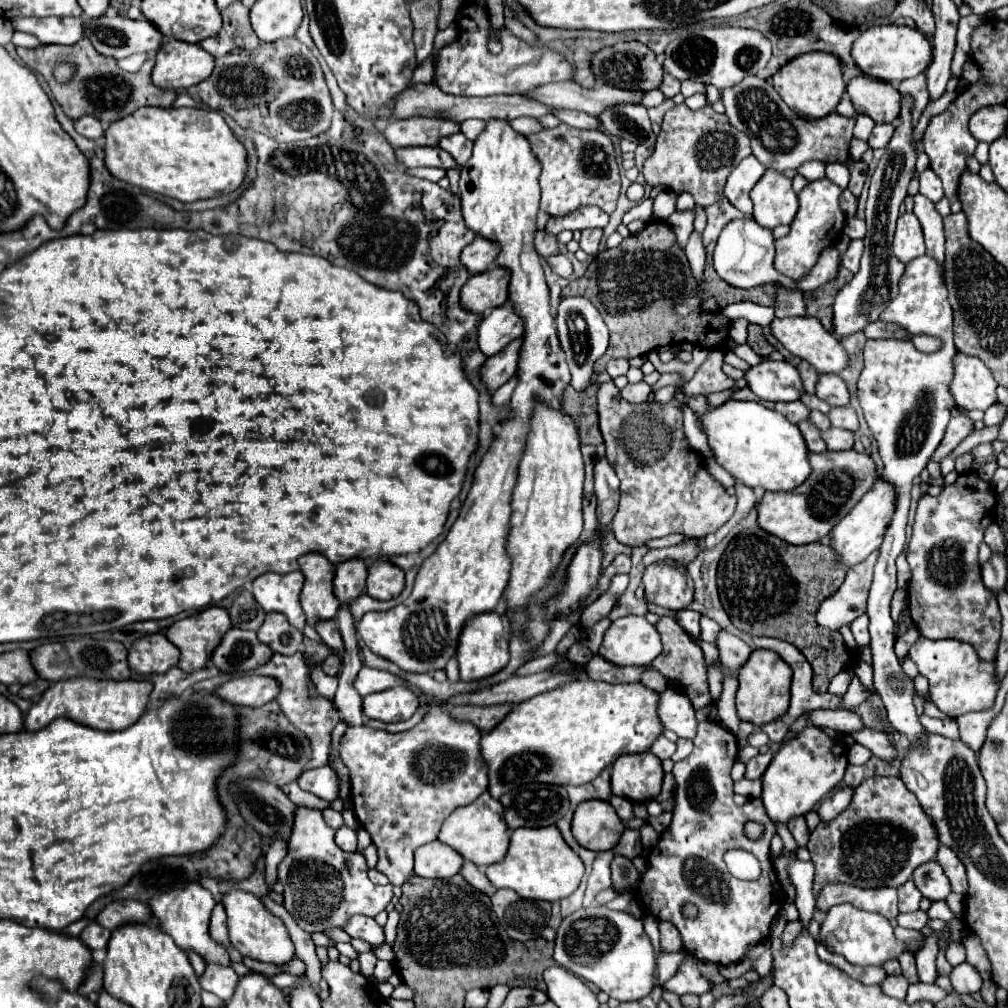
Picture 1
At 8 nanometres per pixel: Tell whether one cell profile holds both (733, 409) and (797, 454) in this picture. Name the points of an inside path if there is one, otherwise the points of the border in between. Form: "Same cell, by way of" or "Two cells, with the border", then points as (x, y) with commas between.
Same cell, by way of (775, 441)

